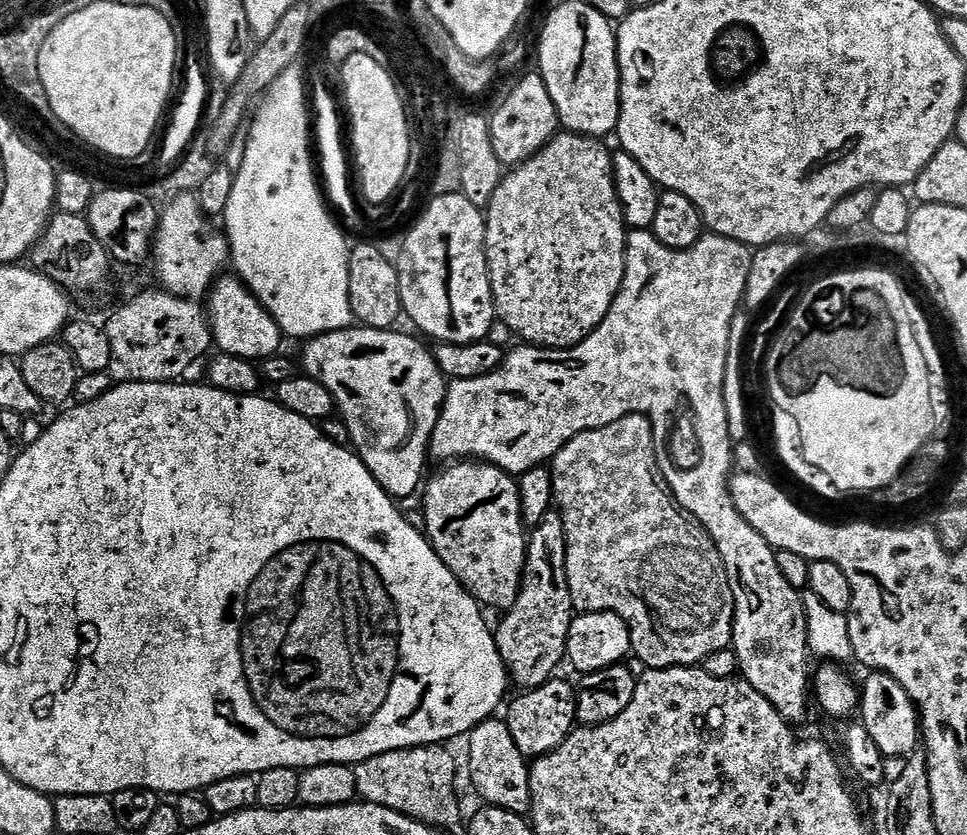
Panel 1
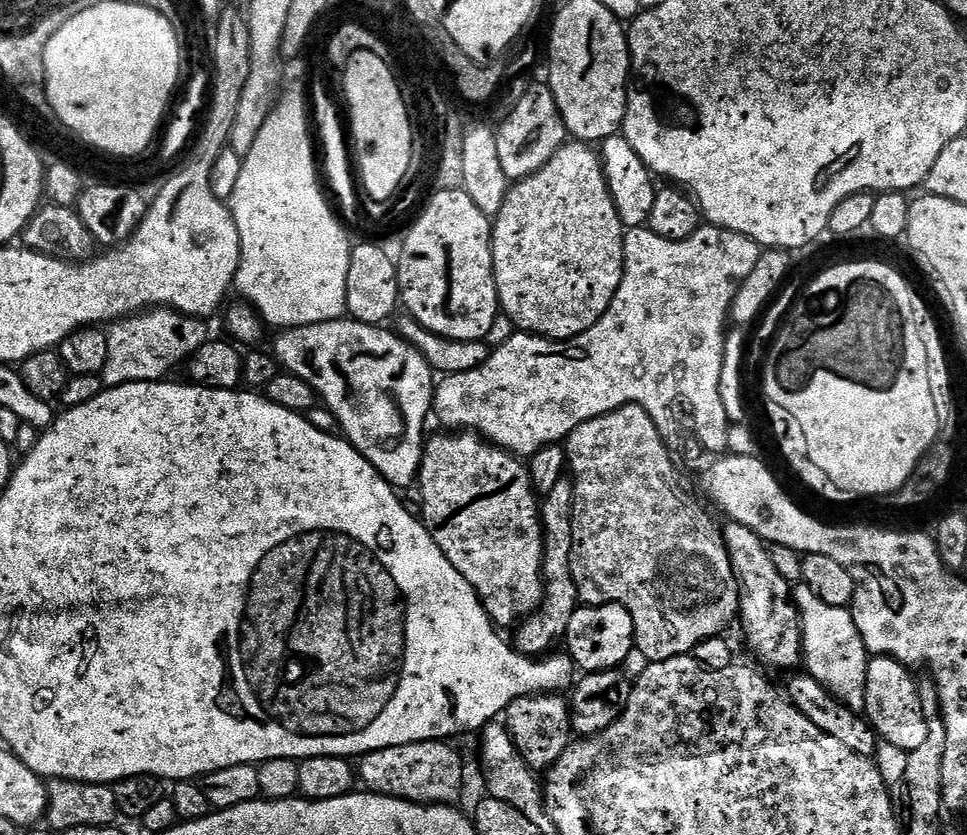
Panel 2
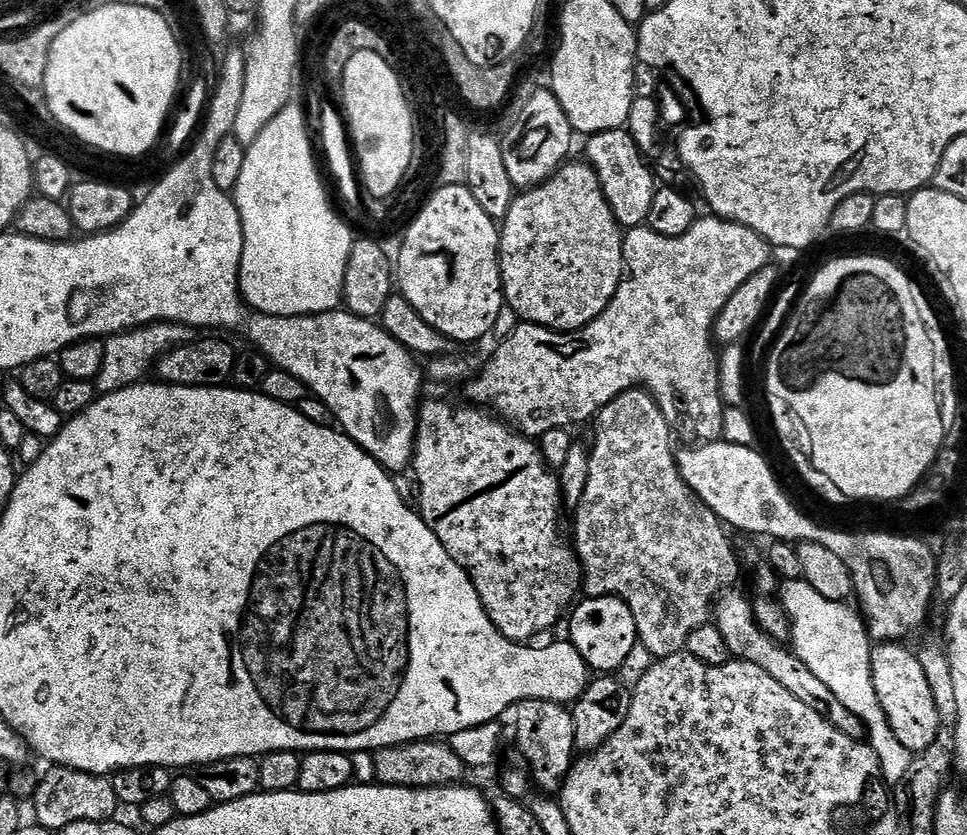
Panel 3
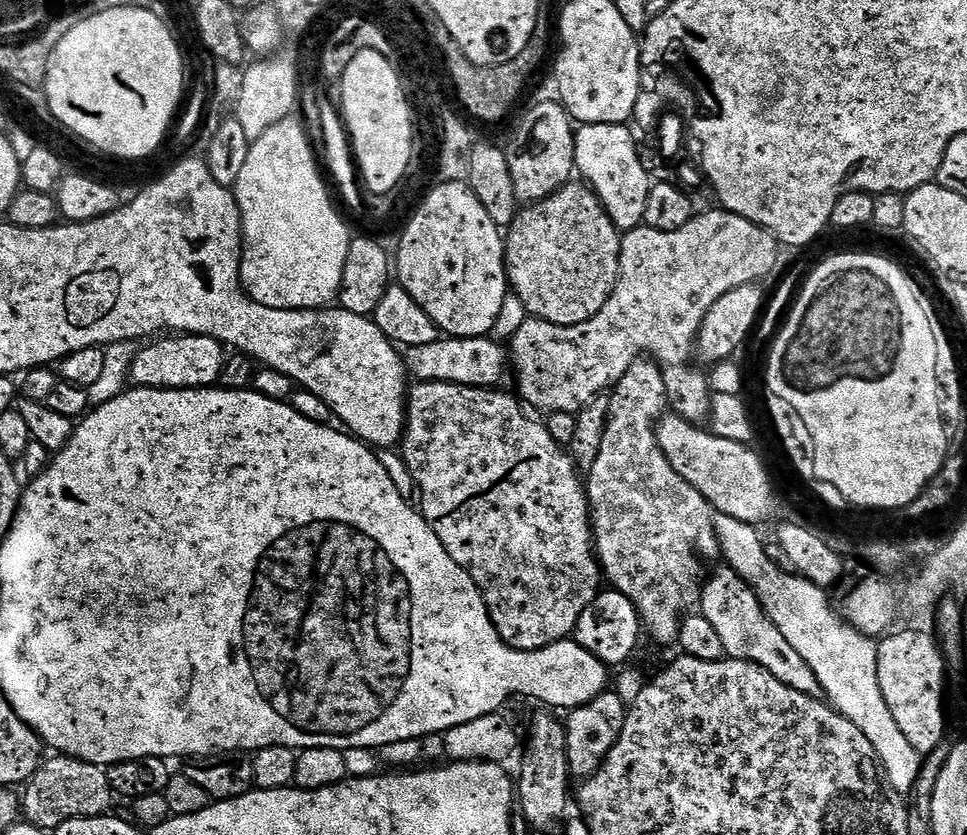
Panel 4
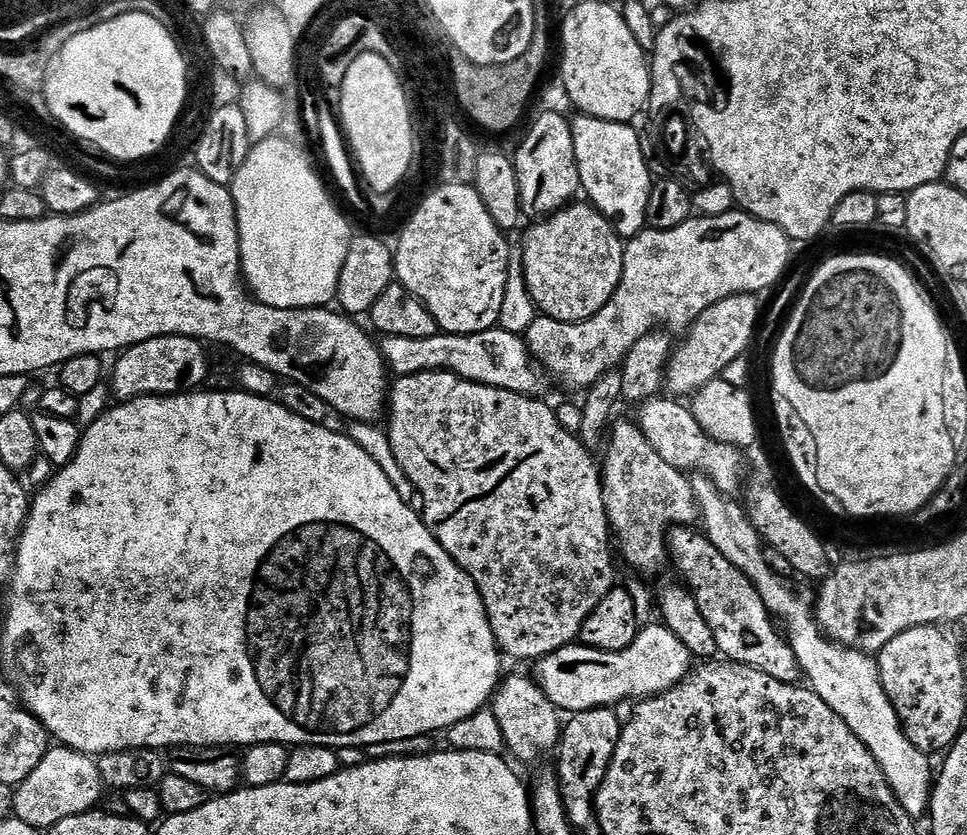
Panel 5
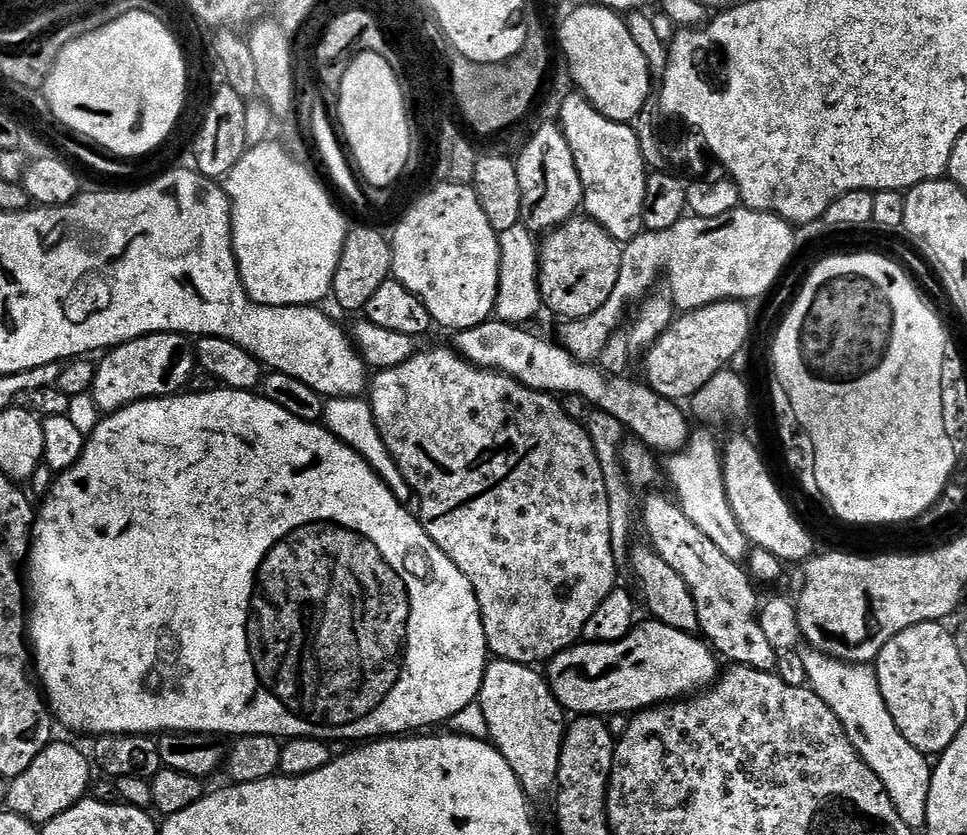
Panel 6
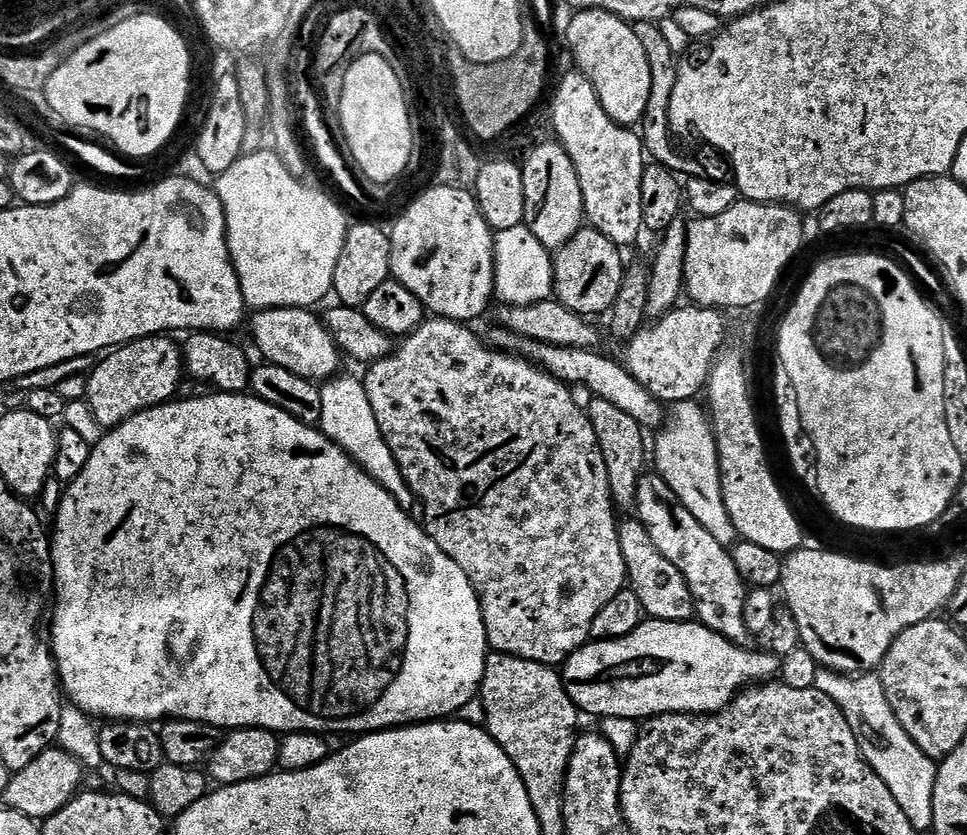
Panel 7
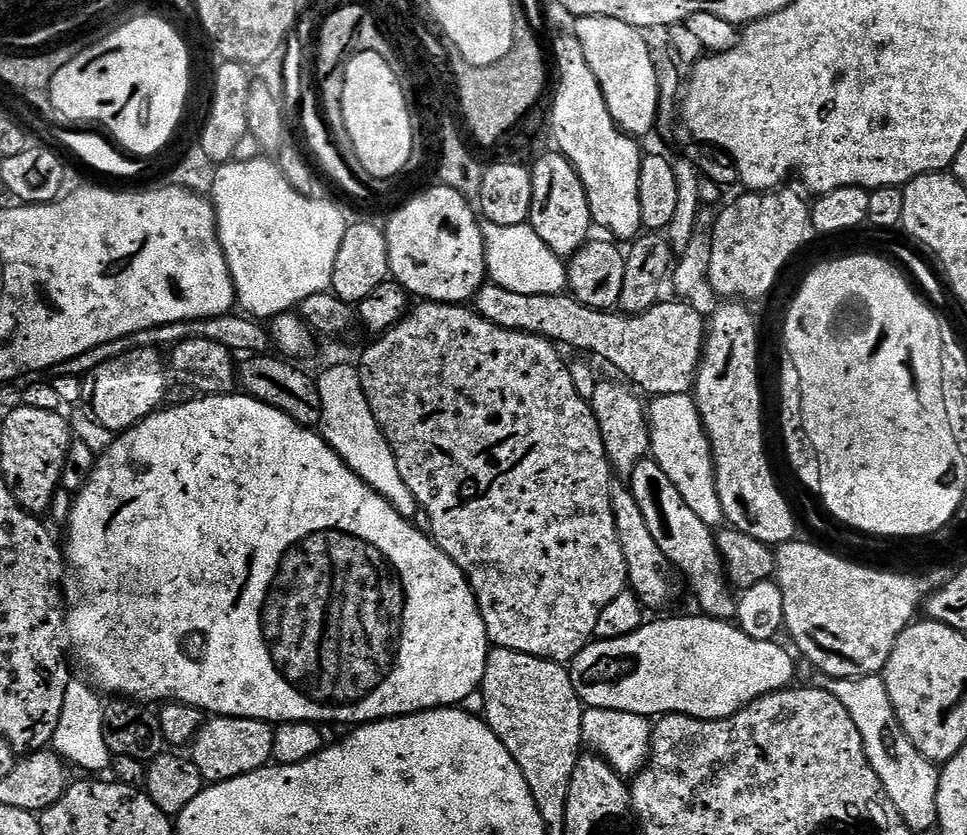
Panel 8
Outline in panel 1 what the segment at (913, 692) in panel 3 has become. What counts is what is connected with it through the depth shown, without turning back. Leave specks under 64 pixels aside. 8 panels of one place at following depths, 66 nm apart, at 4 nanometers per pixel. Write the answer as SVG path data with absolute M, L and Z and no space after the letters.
M875 670L867 673L864 684L862 680L862 691L858 696L858 720L866 726L874 737L874 742L878 745L878 750L887 757L905 756L909 757L917 751L922 744L922 725L920 723L920 713L916 711L916 704L910 698L910 694L903 686L890 674L886 672L877 672Z

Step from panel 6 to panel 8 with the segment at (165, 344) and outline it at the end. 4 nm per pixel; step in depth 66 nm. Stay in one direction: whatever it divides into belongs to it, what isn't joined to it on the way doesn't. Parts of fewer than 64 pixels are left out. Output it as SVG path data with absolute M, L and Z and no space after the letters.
M134 348L126 354L115 356L110 362L102 362L102 366L90 370L82 379L84 381L82 401L85 405L88 404L86 408L91 418L104 426L106 430L119 434L142 422L147 416L151 416L165 403L164 395L168 392L168 380L170 384L170 369L166 363L165 353L161 349Z

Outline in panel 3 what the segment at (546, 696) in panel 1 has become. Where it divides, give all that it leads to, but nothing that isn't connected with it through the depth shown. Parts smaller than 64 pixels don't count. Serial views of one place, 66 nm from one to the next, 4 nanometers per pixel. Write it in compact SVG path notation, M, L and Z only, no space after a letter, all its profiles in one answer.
M523 700L512 705L511 716L516 748L520 751L521 758L528 763L526 772L531 783L536 788L540 787L541 793L559 793L578 752L574 742L574 718L571 711L565 705L549 700Z

